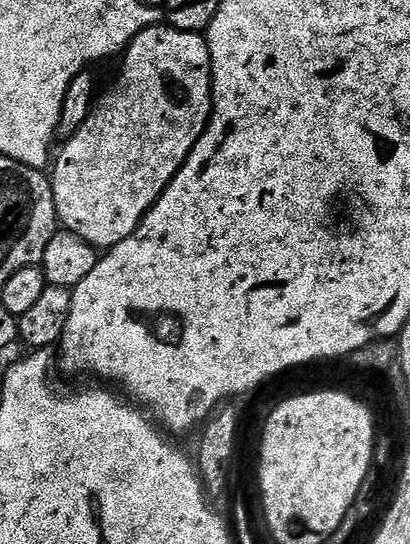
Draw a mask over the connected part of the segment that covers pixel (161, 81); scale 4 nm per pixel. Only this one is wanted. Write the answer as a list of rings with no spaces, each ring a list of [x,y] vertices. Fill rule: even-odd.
[[[169,24],[149,26],[147,30],[140,32],[130,41],[129,46],[121,55],[120,61],[122,61],[122,67],[118,70],[118,79],[115,80],[114,87],[95,101],[88,120],[84,120],[84,124],[80,124],[80,128],[71,138],[65,139],[61,143],[61,146],[63,145],[62,151],[60,151],[60,146],[52,162],[54,203],[58,213],[58,221],[69,233],[80,236],[95,248],[115,246],[120,244],[120,240],[128,240],[128,236],[132,236],[136,232],[136,228],[142,222],[142,217],[156,204],[160,195],[169,188],[170,181],[180,172],[180,168],[188,160],[192,148],[196,148],[200,136],[205,132],[206,126],[210,122],[210,113],[214,107],[214,99],[210,92],[210,85],[214,83],[210,71],[210,49],[201,33],[193,30],[177,30],[175,26]]]

